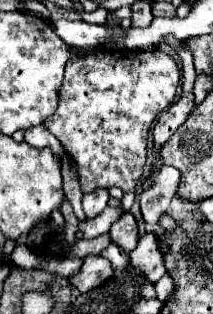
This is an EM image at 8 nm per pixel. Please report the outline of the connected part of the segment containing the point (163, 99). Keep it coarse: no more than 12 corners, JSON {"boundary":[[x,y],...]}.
{"boundary":[[76,51],[44,127],[82,193],[134,191],[174,101],[160,51]]}

